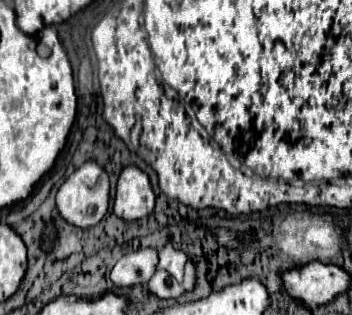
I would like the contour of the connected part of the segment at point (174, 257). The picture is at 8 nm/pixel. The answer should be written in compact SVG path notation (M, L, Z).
M164 246L158 250L158 264L156 270L166 270L170 272L176 280L180 280L184 276L184 264L188 262L188 254L184 254L182 250L176 250L172 246Z

